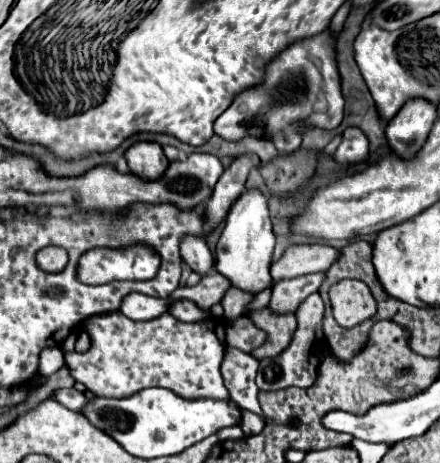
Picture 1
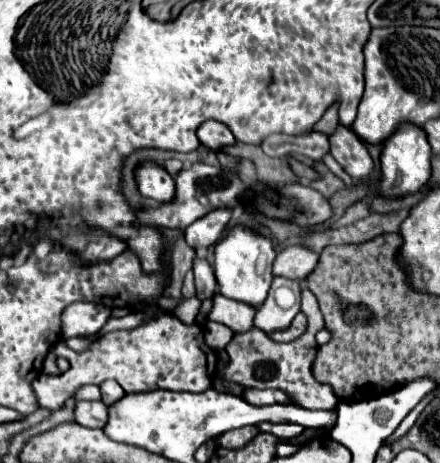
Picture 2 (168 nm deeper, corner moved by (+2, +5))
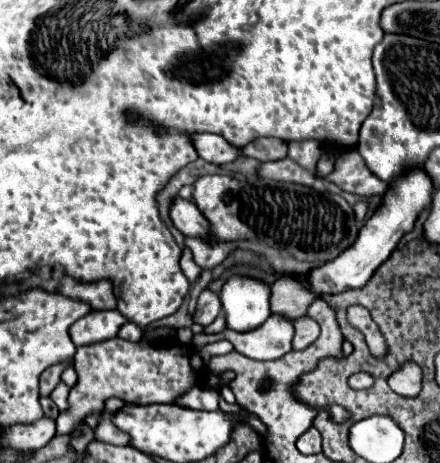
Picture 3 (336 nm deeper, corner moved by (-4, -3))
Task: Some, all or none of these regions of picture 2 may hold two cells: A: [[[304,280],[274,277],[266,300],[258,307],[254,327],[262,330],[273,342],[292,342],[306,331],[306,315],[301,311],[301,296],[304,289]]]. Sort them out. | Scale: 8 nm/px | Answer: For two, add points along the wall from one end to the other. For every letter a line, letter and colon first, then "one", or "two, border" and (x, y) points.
A: two, border (300, 310), (291, 320), (288, 327), (273, 331), (268, 335)

